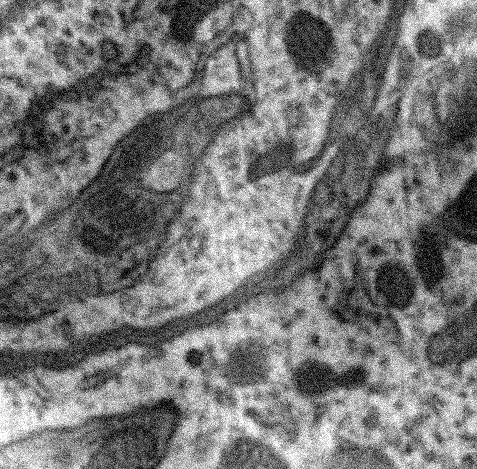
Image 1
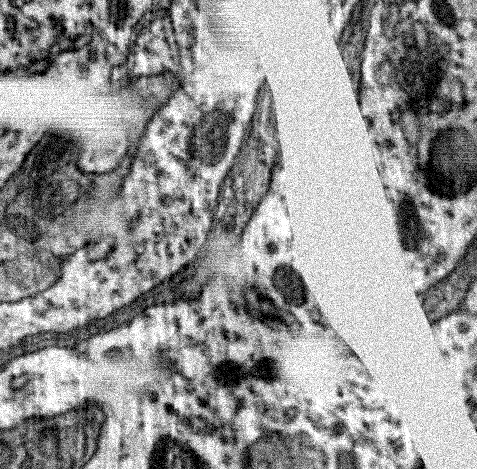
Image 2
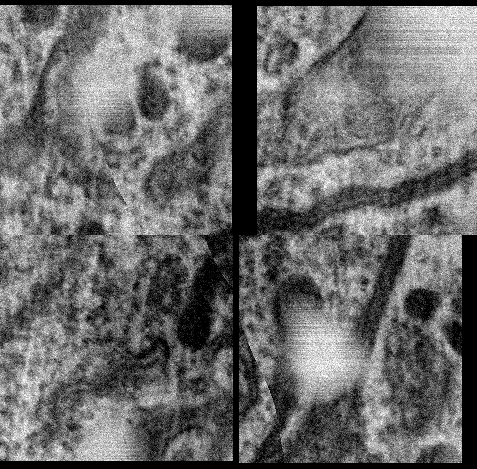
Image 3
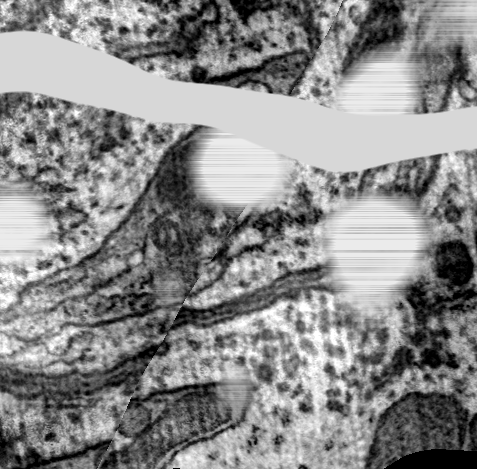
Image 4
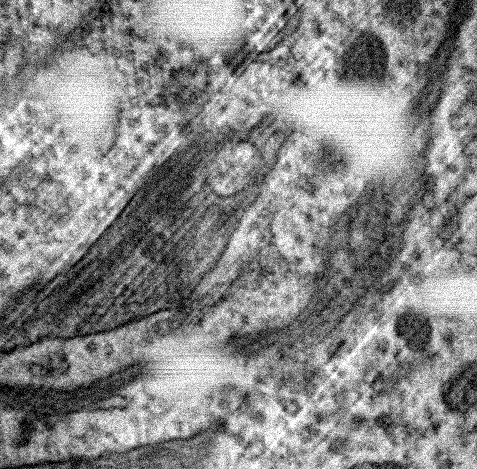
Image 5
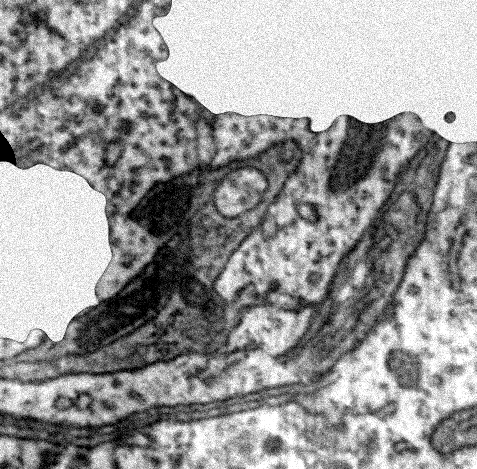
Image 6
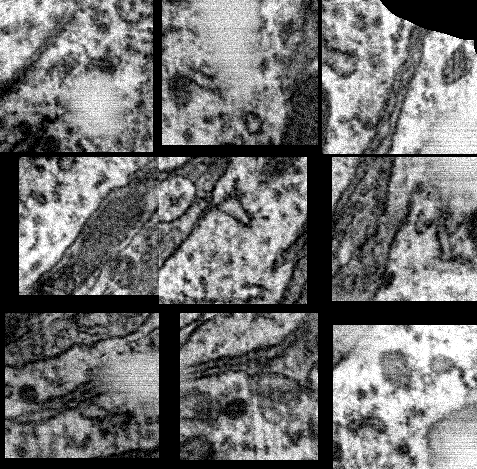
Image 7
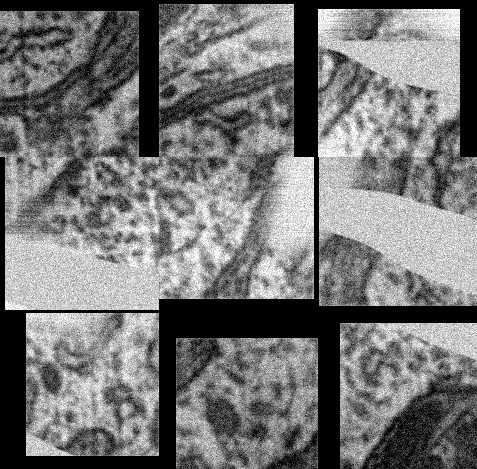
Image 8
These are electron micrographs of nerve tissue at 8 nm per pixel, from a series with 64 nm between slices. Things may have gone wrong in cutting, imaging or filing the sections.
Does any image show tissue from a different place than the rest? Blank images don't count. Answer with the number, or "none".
none

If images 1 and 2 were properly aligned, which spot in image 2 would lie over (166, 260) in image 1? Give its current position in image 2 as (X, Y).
(71, 263)

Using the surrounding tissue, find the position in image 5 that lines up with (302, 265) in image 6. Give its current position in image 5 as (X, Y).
(304, 238)

